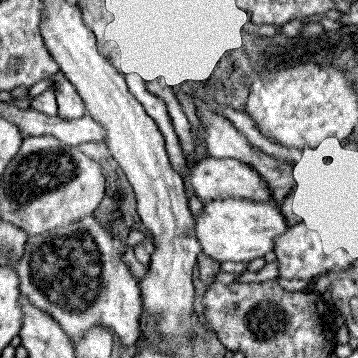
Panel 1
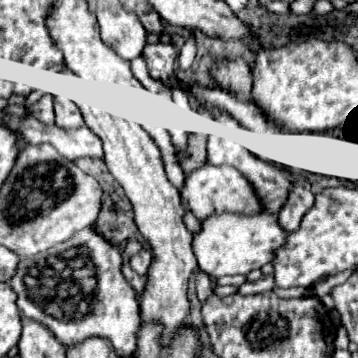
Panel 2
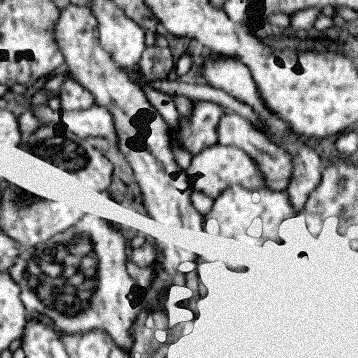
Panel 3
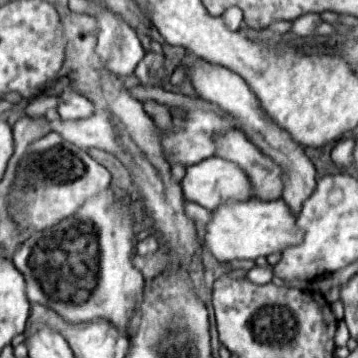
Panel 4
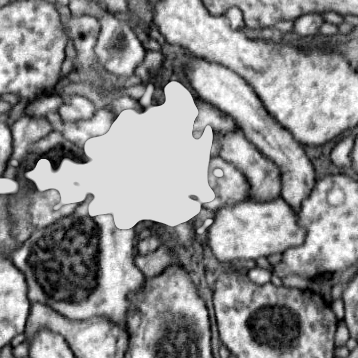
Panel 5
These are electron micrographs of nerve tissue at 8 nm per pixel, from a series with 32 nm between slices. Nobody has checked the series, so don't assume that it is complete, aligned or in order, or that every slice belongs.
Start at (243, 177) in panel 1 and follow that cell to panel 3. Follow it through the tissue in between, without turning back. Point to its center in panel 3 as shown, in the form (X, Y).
(216, 169)

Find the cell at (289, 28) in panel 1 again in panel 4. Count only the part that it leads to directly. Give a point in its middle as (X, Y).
(306, 26)

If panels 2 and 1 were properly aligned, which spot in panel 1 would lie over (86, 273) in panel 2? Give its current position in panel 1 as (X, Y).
(91, 258)

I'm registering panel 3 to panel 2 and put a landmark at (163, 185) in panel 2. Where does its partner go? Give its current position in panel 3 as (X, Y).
(171, 165)

